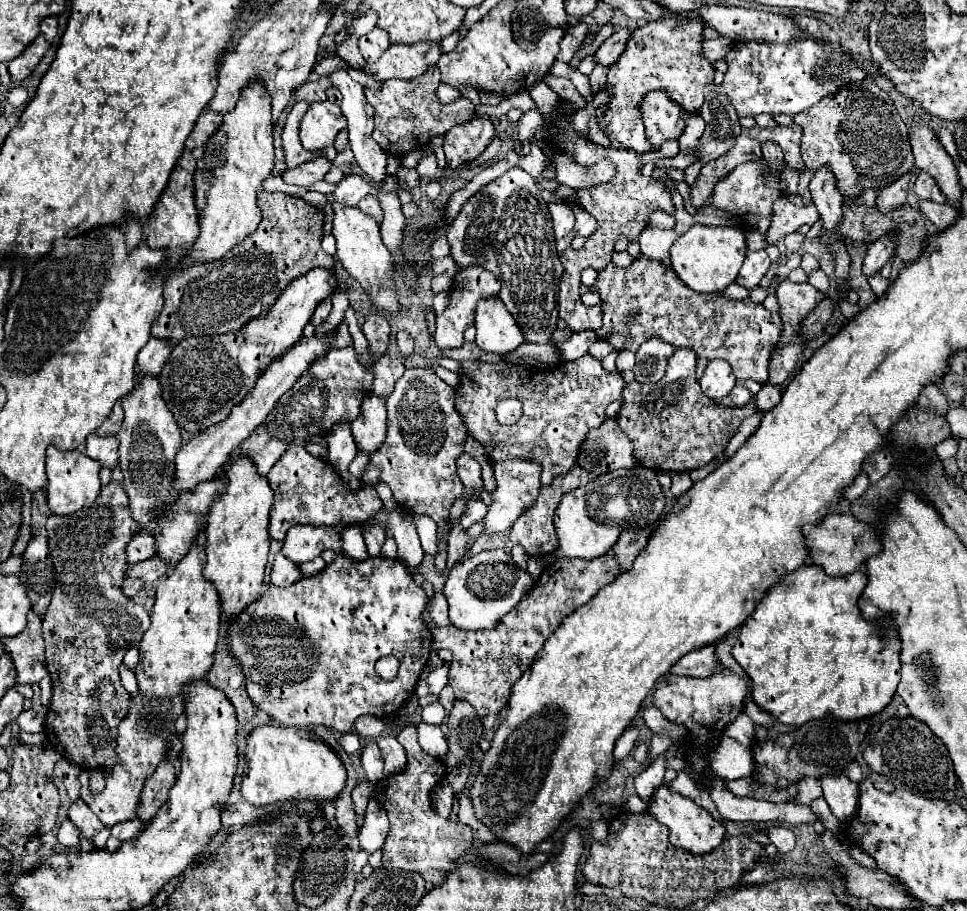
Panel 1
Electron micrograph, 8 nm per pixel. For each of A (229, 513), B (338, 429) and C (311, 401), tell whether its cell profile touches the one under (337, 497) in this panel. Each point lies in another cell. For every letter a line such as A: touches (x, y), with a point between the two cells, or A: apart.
A: touches (271, 506)
B: touches (334, 468)
C: touches (281, 454)

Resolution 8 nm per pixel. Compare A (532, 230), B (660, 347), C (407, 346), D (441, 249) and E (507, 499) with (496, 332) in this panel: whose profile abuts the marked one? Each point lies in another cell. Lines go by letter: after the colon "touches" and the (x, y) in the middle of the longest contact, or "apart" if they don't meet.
A: touches (504, 304)
B: apart
C: apart
D: apart
E: apart

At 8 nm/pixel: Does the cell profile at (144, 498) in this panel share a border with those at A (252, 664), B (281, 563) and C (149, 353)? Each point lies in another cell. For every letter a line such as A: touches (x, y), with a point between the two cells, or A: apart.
A: apart
B: apart
C: touches (148, 375)

